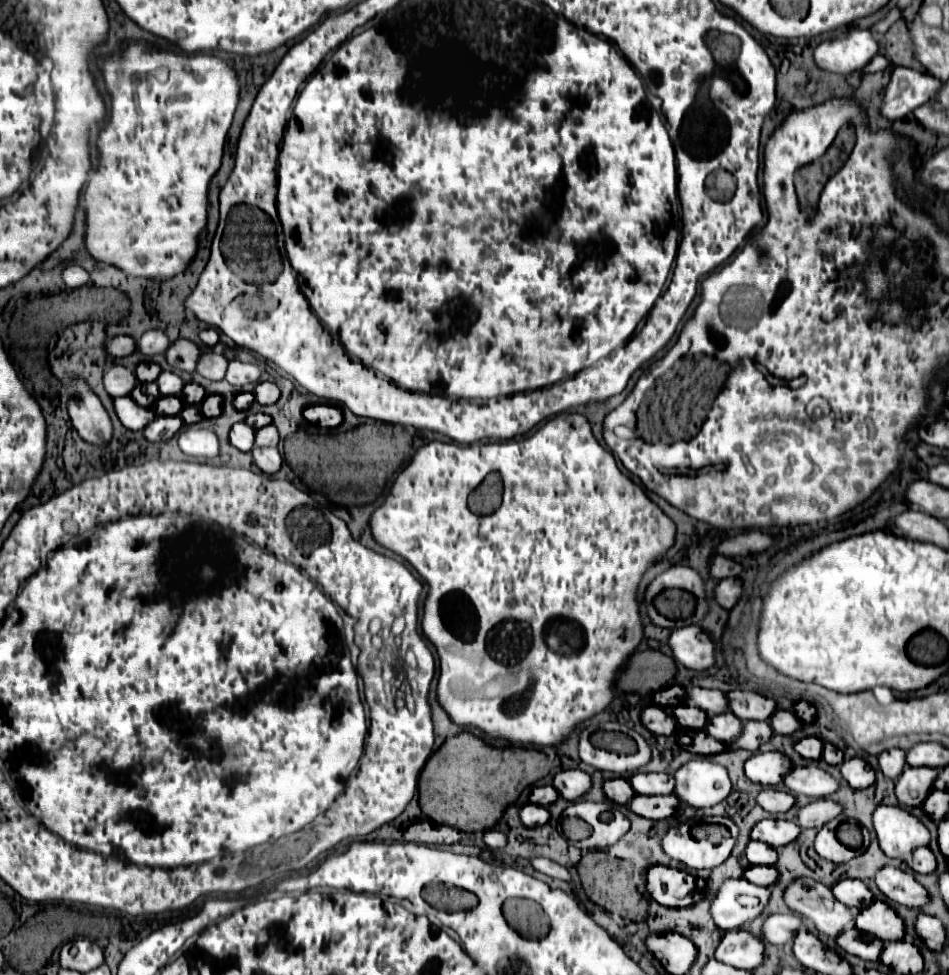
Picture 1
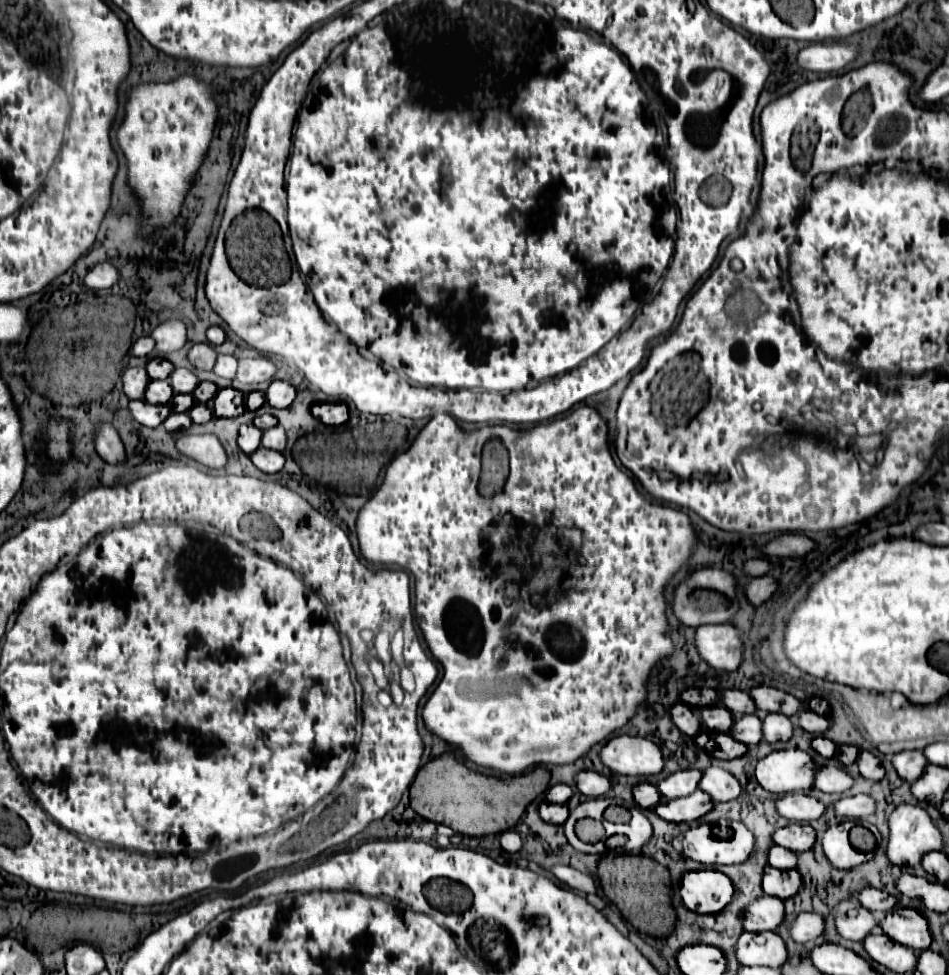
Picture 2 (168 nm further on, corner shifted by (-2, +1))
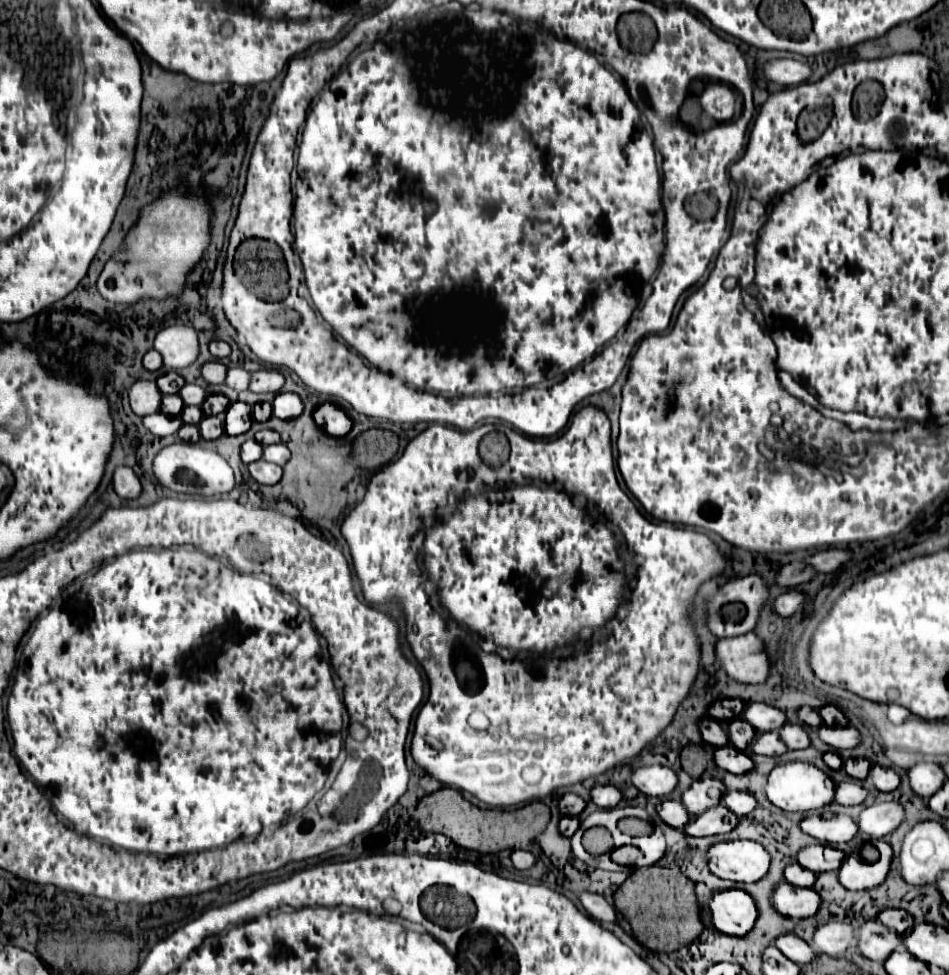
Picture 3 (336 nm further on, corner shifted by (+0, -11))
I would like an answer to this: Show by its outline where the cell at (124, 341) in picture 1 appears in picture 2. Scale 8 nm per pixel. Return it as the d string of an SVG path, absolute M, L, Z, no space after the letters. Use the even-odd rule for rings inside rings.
M139 337L135 343L133 343L133 347L131 347L131 351L133 351L133 355L135 357L145 357L145 355L149 355L151 351L153 351L153 339L151 337Z

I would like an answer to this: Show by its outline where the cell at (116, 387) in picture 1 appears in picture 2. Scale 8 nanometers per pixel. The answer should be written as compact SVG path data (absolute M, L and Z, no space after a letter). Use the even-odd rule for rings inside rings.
M129 367L123 371L123 393L129 399L143 399L145 387L149 383L149 375L143 367Z

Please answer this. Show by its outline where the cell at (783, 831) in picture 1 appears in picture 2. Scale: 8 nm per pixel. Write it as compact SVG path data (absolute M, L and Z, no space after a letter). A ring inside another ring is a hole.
M791 823L773 833L773 843L787 847L795 853L803 853L815 843L815 831L807 823Z

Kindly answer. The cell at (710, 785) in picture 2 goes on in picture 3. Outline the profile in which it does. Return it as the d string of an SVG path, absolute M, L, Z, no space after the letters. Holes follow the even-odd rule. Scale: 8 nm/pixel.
M725 791L723 803L727 809L731 809L739 817L751 813L757 807L757 799L749 793L743 793L743 791Z

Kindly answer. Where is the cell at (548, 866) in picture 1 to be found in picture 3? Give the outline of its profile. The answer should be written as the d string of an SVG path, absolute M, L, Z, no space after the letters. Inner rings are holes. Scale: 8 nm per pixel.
M581 893L579 895L583 907L587 909L587 913L597 919L597 921L607 921L607 923L617 923L619 917L617 917L617 911L613 905L609 905L601 895L595 895L595 893Z

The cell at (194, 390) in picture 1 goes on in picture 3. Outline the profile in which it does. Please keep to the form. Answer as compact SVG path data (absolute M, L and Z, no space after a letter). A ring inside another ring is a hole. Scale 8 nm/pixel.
M209 395L205 399L205 403L201 405L205 415L219 415L229 407L229 399L225 399L225 395Z

